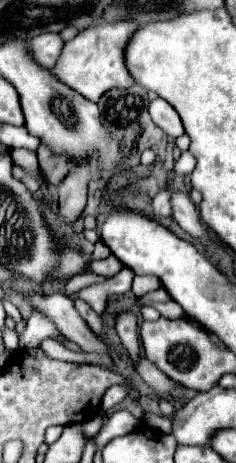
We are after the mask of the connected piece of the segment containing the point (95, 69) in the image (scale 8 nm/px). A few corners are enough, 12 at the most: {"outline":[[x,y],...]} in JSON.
{"outline":[[136,22],[82,30],[52,76],[92,102],[132,86],[124,46]]}

